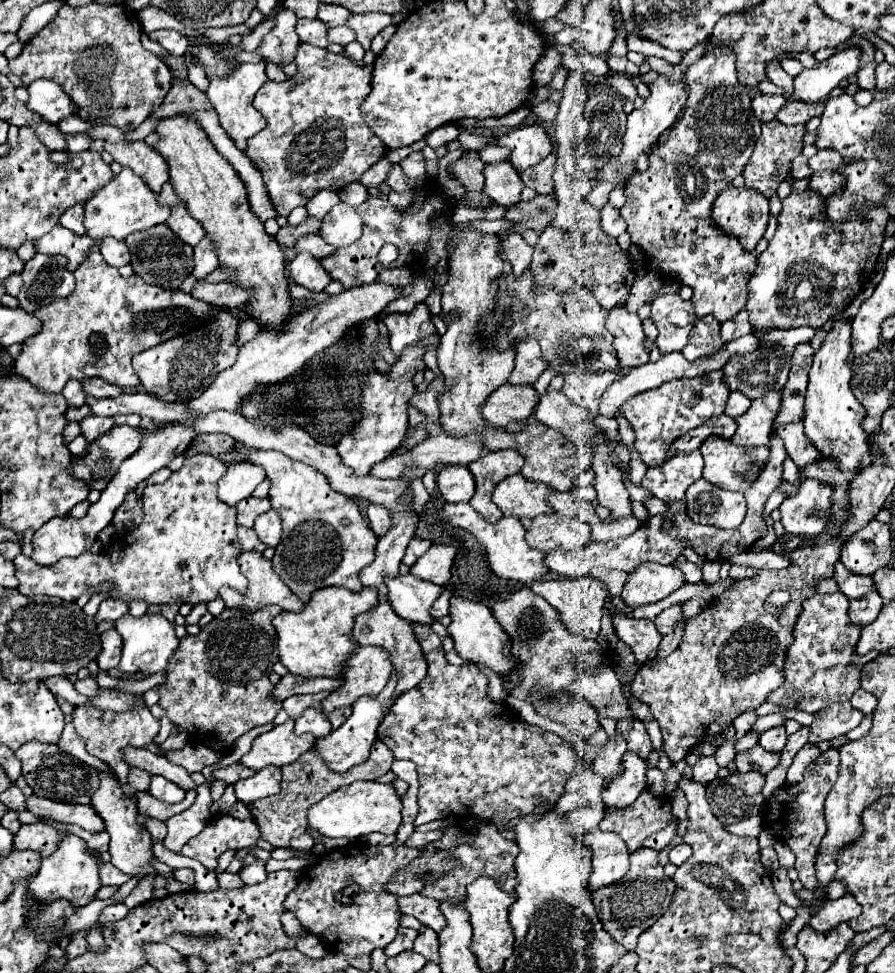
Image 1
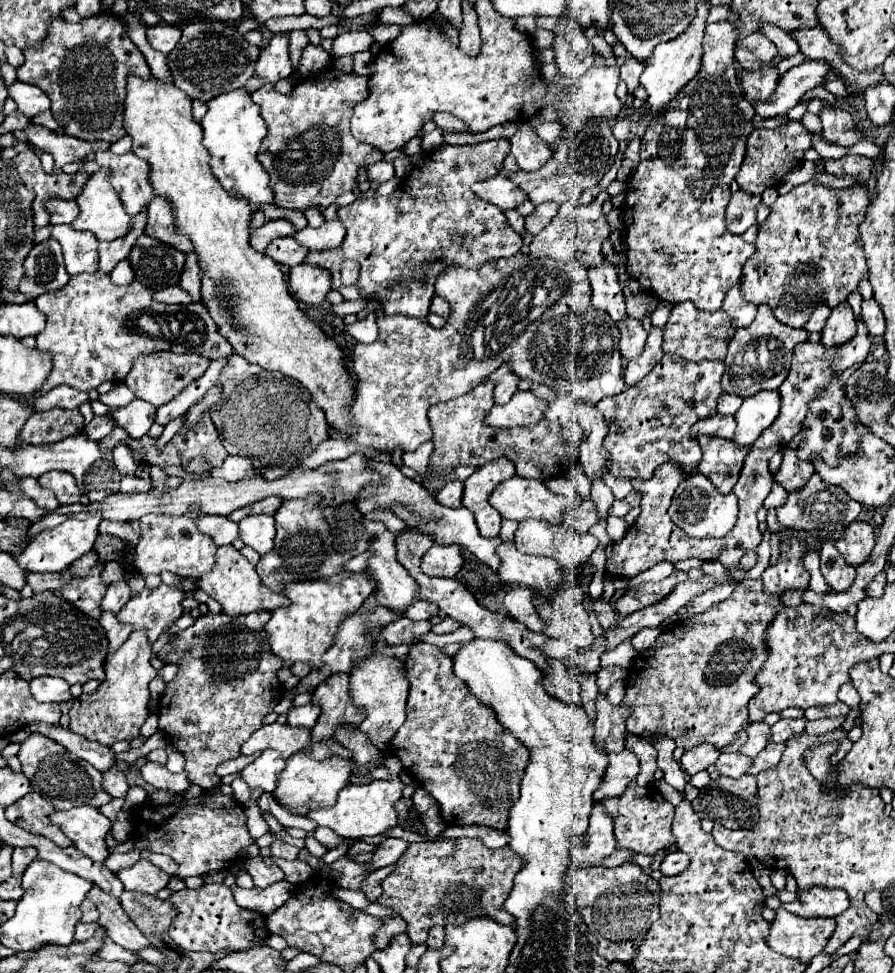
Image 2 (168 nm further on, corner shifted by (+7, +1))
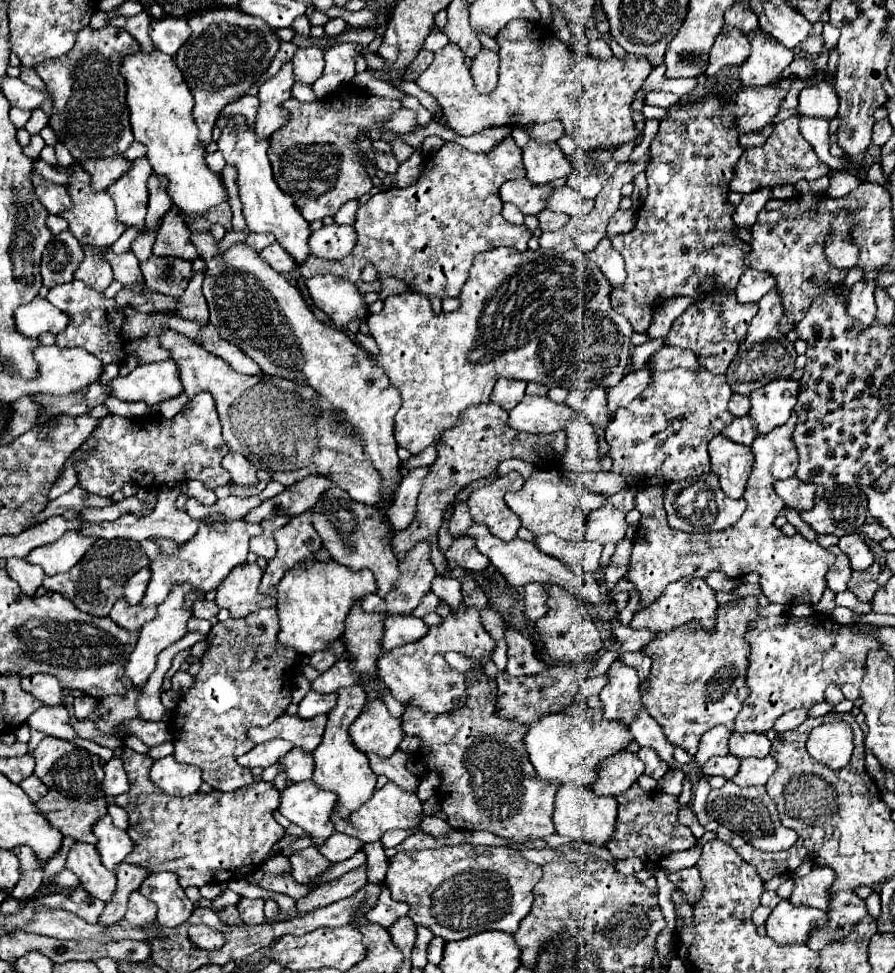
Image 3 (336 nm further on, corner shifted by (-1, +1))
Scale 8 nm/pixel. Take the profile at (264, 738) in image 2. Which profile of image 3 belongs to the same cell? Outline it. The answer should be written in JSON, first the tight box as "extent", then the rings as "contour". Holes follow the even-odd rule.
{"extent":[248,713,328,751],"contour":[[[284,713],[278,719],[274,719],[268,727],[252,727],[248,731],[248,737],[260,745],[270,739],[286,739],[294,747],[302,747],[306,751],[314,751],[324,735],[328,715],[318,715],[314,719],[302,719],[300,715]]]}

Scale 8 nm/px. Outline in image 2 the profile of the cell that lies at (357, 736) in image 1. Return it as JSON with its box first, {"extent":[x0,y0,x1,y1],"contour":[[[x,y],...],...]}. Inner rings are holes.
{"extent":[274,751,354,815],"contour":[[[300,751],[298,755],[292,755],[286,761],[286,769],[282,771],[278,779],[274,799],[280,805],[290,807],[290,811],[300,813],[300,815],[306,815],[314,807],[330,807],[330,803],[334,805],[336,795],[348,785],[352,769],[354,769],[354,763],[350,759],[328,757],[324,761],[314,761],[310,751]]]}

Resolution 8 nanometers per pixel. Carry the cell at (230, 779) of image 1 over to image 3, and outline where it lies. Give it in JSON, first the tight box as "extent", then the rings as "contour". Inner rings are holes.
{"extent":[238,739,292,769],"contour":[[[272,739],[262,745],[256,745],[252,751],[238,757],[238,763],[244,767],[250,767],[250,769],[268,767],[268,765],[278,763],[278,759],[282,759],[282,755],[286,755],[290,749],[292,749],[290,743],[286,743],[284,739]]]}

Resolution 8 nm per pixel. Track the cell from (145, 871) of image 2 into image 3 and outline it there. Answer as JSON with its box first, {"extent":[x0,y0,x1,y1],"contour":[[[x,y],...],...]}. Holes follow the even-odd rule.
{"extent":[138,873,194,927],"contour":[[[152,873],[142,881],[138,891],[158,905],[158,923],[164,927],[182,925],[194,911],[174,873]]]}

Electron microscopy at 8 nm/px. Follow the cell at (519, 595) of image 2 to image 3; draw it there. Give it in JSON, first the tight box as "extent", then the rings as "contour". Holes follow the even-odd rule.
{"extent":[524,583,548,621],"contour":[[[528,583],[526,585],[526,599],[524,599],[526,617],[532,619],[532,621],[540,619],[548,611],[546,599],[548,599],[548,595],[546,595],[546,585],[544,583]]]}

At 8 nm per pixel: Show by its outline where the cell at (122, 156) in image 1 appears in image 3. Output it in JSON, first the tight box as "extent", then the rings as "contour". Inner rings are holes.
{"extent":[108,157,150,227],"contour":[[[146,157],[136,159],[134,167],[110,185],[108,193],[116,203],[116,215],[124,227],[142,227],[148,209],[150,163]]]}

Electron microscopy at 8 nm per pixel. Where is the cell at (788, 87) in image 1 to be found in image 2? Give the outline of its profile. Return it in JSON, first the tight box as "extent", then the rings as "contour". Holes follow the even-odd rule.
{"extent":[736,33,776,71],"contour":[[[752,33],[736,45],[736,59],[746,71],[762,71],[776,57],[776,45],[760,33]]]}

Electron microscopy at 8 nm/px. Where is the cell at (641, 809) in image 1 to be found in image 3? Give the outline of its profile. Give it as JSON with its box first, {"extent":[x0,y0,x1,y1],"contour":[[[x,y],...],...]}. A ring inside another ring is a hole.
{"extent":[606,783,696,863],"contour":[[[634,783],[628,791],[620,793],[616,801],[618,801],[618,819],[614,827],[614,839],[606,843],[606,847],[616,859],[638,857],[644,863],[656,863],[662,857],[670,855],[672,851],[690,849],[696,843],[692,831],[678,823],[678,805],[674,795],[666,795],[658,789],[644,791],[640,789],[638,783]]]}

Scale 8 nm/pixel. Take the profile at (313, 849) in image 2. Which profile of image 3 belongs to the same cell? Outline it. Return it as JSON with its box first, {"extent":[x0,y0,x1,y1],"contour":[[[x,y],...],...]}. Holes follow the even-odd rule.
{"extent":[361,841,389,884],"contour":[[[380,841],[366,843],[361,849],[367,855],[368,882],[382,884],[389,864],[389,858],[385,855],[385,849]]]}

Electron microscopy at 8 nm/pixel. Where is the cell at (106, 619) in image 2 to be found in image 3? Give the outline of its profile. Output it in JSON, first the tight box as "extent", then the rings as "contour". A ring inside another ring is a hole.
{"extent":[110,599,156,631],"contour":[[[120,599],[112,611],[110,617],[128,631],[138,631],[146,621],[152,621],[156,617],[156,607],[138,607],[126,603],[126,599]]]}

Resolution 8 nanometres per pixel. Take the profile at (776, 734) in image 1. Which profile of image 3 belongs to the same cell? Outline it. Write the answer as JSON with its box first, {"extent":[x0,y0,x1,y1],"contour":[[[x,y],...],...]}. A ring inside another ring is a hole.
{"extent":[730,733,770,759],"contour":[[[732,733],[730,737],[730,753],[738,759],[744,757],[766,757],[770,753],[770,741],[764,733]]]}

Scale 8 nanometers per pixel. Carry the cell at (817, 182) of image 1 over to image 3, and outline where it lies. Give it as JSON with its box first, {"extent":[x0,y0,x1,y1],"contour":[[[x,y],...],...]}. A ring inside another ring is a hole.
{"extent":[800,117,844,169],"contour":[[[800,117],[800,133],[812,145],[814,153],[832,169],[844,169],[844,157],[832,157],[828,151],[828,121],[816,117]]]}

